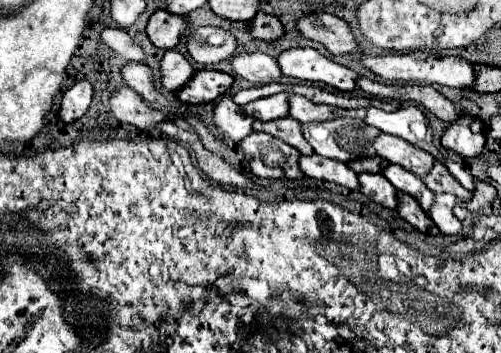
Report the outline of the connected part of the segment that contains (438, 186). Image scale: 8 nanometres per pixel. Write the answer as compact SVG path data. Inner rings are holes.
M435 161L431 171L421 177L421 181L433 191L433 193L451 193L461 201L471 199L471 191L463 191L463 187L459 187L459 183L455 183L455 179L451 179L451 175L447 175L447 169L443 167L443 163Z

